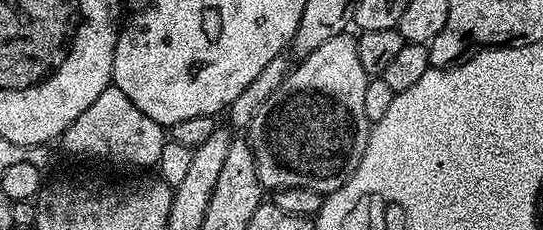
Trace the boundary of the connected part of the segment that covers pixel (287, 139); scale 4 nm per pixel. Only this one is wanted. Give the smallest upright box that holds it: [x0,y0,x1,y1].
[247,32,371,196]

